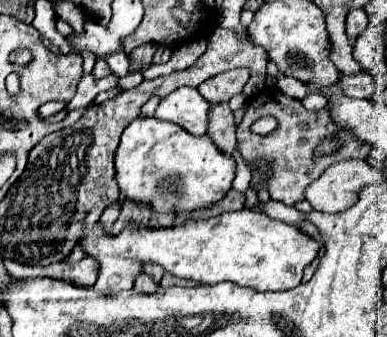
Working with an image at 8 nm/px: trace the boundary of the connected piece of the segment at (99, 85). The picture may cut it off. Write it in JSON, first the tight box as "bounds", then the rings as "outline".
{"bounds":[67,73,117,111],"outline":[[[89,73],[89,75],[83,75],[83,77],[81,77],[81,83],[77,85],[77,95],[69,101],[67,111],[79,109],[79,107],[87,107],[87,105],[95,99],[97,93],[107,91],[107,89],[111,89],[111,87],[117,87],[115,75],[109,75],[109,77],[105,77],[105,79],[95,79],[91,73]]]}

